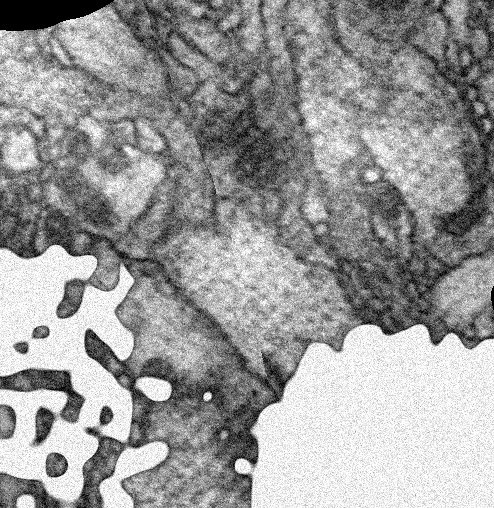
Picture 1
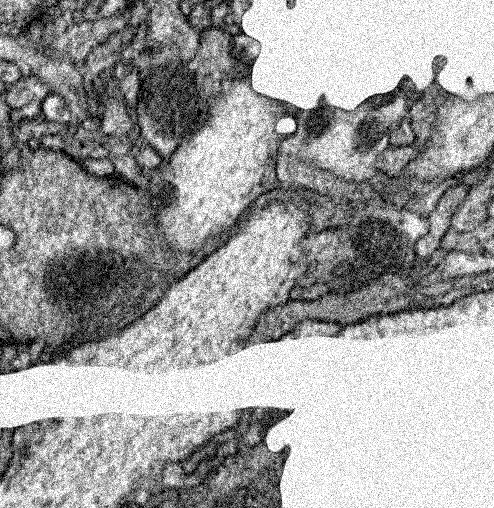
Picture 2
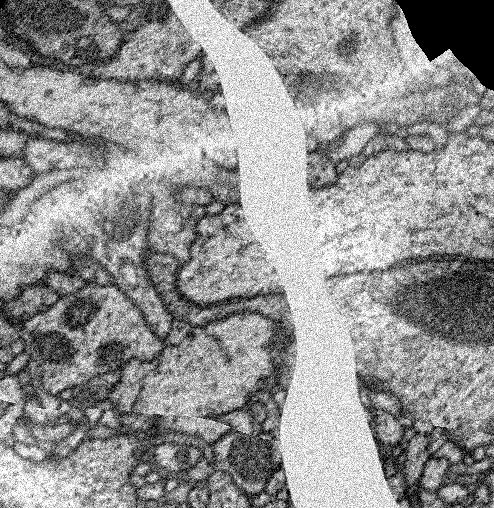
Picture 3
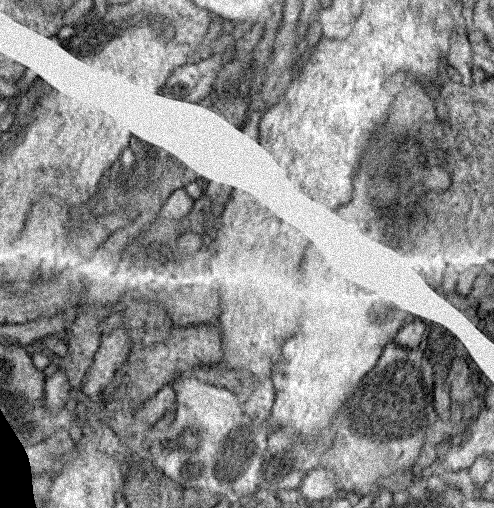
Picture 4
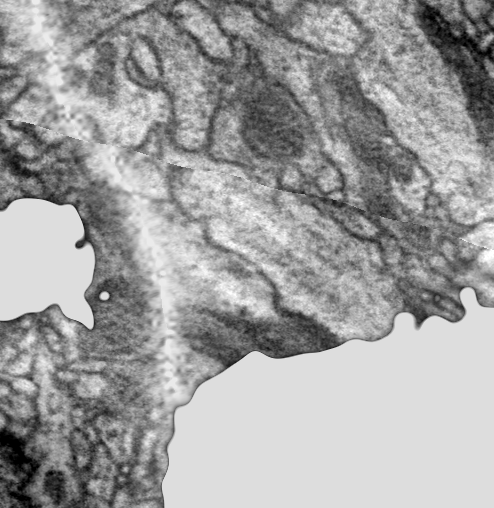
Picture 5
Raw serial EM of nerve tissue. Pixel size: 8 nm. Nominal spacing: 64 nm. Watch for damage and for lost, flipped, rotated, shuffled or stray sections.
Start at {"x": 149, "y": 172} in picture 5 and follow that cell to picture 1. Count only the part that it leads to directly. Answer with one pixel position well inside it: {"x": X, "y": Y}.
{"x": 137, "y": 244}

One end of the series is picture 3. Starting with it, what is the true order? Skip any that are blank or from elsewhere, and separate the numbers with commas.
3, 2, 1, 4, 5

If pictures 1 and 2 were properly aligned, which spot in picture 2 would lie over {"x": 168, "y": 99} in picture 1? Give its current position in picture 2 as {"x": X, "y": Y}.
{"x": 437, "y": 173}

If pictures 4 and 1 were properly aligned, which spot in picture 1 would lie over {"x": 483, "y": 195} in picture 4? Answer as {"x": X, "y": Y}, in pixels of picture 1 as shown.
{"x": 191, "y": 480}

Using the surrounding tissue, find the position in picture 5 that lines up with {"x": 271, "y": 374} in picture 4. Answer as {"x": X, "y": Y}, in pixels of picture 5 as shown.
{"x": 177, "y": 203}

